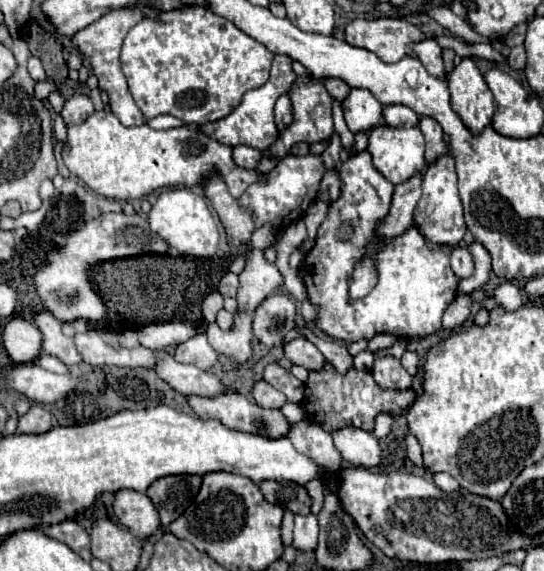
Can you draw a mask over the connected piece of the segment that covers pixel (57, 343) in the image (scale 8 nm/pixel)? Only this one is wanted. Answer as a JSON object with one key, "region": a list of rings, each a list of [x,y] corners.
{"region":[[[43,310],[43,312],[35,314],[33,320],[35,320],[37,328],[43,334],[43,348],[41,348],[43,354],[55,356],[63,364],[67,364],[67,366],[81,362],[81,356],[77,354],[77,348],[73,344],[73,338],[67,338],[61,332],[61,322],[55,320],[53,314],[49,314],[49,312]]]}

